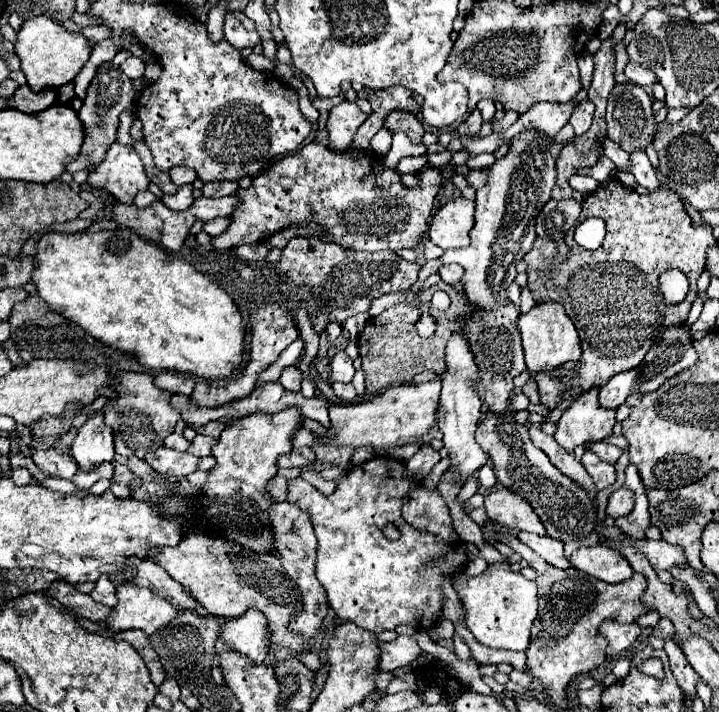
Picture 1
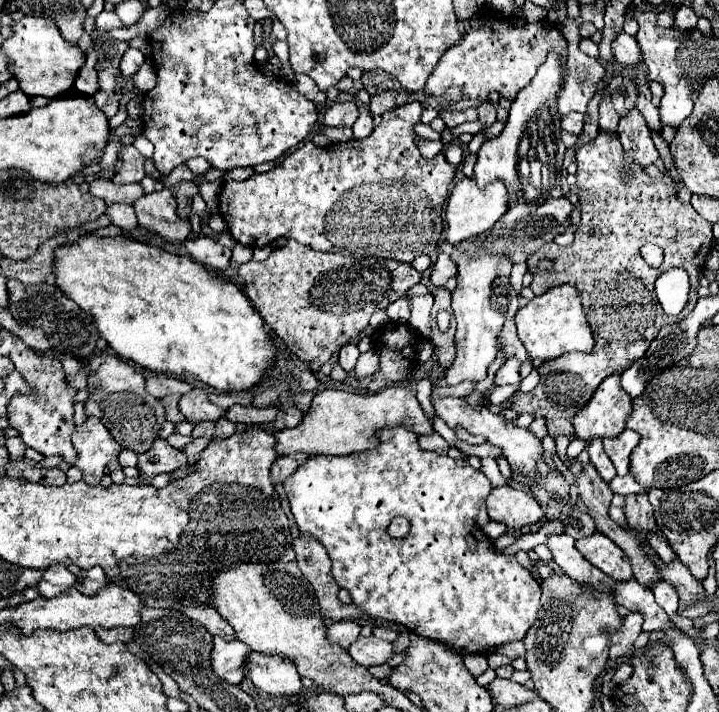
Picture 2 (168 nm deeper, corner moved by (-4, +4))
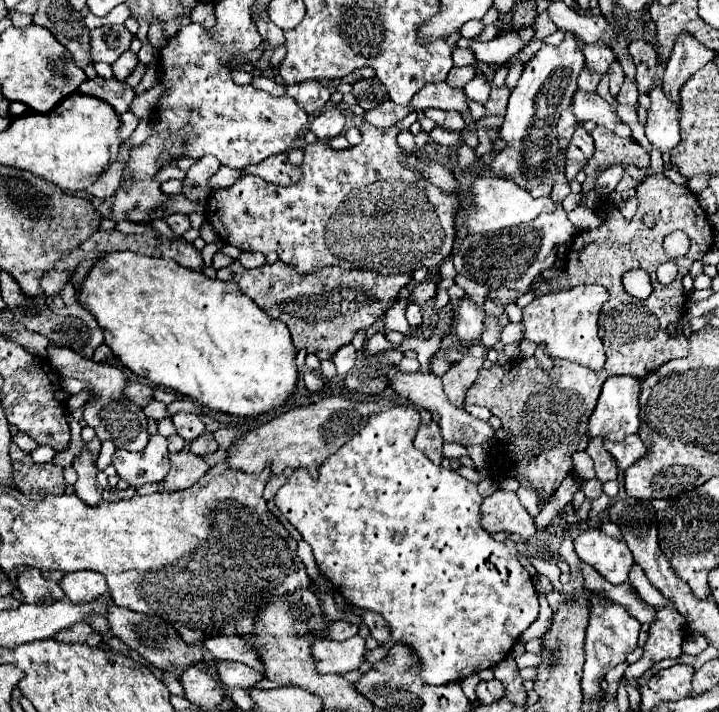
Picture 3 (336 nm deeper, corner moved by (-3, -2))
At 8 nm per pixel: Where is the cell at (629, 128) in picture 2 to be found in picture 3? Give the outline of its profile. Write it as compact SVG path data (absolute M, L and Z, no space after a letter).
M624 79L616 101L618 101L618 103L624 103L624 105L636 107L636 105L638 105L638 87L636 87L636 83L630 81L630 79Z

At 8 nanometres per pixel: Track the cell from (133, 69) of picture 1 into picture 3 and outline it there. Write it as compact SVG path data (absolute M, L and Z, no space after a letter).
M130 51L122 53L122 55L116 59L116 63L112 65L114 79L118 79L118 81L124 81L124 79L126 79L126 77L128 77L128 75L134 71L136 63L138 63L138 57L136 57L134 53L130 53Z

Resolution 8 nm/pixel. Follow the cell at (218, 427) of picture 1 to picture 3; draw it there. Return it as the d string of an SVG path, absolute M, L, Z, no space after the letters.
M204 433L200 435L192 445L190 445L190 451L196 453L196 455L206 455L206 453L214 453L218 449L218 443L214 441L212 433Z

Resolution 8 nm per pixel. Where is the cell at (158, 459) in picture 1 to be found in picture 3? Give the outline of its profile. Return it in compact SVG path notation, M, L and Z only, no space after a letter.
M150 435L148 445L140 453L126 449L116 449L112 465L120 479L132 487L142 487L146 483L160 483L170 469L168 461L168 441L162 435Z

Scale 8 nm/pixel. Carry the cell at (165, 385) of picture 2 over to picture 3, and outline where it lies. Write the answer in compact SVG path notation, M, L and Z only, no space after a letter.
M128 383L122 393L128 401L132 401L138 407L144 407L152 399L152 387L148 387L144 383Z

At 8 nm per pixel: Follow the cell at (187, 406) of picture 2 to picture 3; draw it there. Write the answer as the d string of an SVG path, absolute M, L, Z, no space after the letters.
M176 413L172 421L176 427L176 433L188 443L204 433L204 423L194 413Z

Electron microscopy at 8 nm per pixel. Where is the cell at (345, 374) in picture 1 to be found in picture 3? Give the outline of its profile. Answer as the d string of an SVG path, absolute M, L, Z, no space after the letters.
M348 343L348 345L344 345L344 347L340 347L336 353L334 353L334 365L336 365L336 371L338 373L342 373L342 375L346 375L352 367L354 367L354 363L356 363L356 349L354 349L354 345L352 343Z

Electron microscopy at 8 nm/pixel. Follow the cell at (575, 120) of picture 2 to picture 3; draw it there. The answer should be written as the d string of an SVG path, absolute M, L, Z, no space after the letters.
M570 107L566 111L562 111L562 115L560 115L558 123L556 123L556 131L558 131L560 139L566 139L566 141L572 139L574 131L576 131L576 117L574 117Z

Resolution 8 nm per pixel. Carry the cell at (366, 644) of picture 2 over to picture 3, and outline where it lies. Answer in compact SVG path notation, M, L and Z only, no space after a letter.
M354 635L346 641L316 639L312 643L312 657L320 673L346 673L358 669L364 661L364 639Z

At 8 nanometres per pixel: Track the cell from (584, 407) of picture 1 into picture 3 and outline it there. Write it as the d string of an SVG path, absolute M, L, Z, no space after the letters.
M608 377L602 385L598 405L590 417L590 437L606 437L610 441L622 441L636 433L638 419L638 395L640 379L636 377Z

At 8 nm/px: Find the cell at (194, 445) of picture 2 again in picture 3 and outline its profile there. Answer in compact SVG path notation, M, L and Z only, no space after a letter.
M180 451L170 455L170 471L162 479L164 493L180 491L192 487L196 481L200 481L210 467L194 453L190 451Z

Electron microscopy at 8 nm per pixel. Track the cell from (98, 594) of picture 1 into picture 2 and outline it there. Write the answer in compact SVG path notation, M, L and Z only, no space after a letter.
M95 567L95 569L89 569L83 573L83 581L81 581L81 587L79 591L85 593L85 595L97 595L103 587L107 587L107 577L103 573L101 567Z

